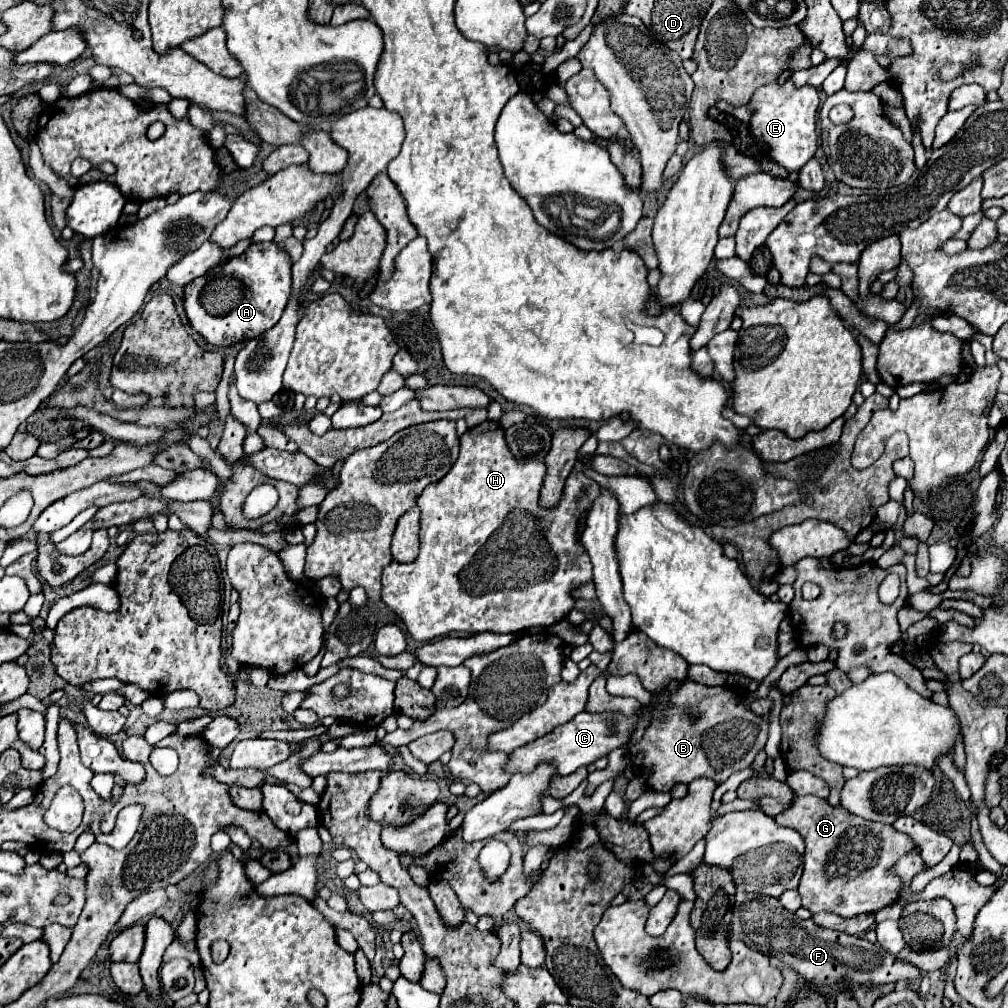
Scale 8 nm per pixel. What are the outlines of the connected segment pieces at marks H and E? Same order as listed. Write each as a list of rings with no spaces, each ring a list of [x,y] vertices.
[[[485,421],[473,429],[467,429],[461,435],[461,453],[459,459],[455,461],[455,465],[451,467],[451,471],[439,479],[437,483],[427,485],[427,489],[423,489],[423,493],[419,495],[419,509],[421,509],[421,529],[419,529],[419,539],[421,539],[421,551],[419,557],[411,563],[397,563],[391,561],[391,565],[387,565],[381,573],[381,597],[383,603],[397,615],[397,619],[405,625],[407,633],[415,639],[415,641],[431,641],[435,637],[447,635],[451,631],[465,631],[465,633],[483,633],[483,631],[491,631],[491,633],[519,633],[523,629],[529,627],[549,627],[555,625],[557,621],[565,619],[569,615],[569,611],[575,607],[575,599],[571,597],[571,589],[575,585],[587,583],[593,579],[593,565],[591,559],[587,555],[587,551],[583,549],[581,541],[577,539],[577,523],[581,513],[589,511],[593,505],[593,499],[599,495],[599,485],[595,481],[591,481],[589,477],[585,477],[581,471],[573,469],[571,475],[567,477],[565,483],[565,491],[563,497],[559,501],[559,505],[555,509],[541,509],[539,507],[539,489],[545,477],[545,463],[543,461],[525,461],[521,463],[519,459],[515,459],[515,455],[511,453],[511,449],[505,443],[505,431],[497,421]]]
[[[791,79],[785,85],[777,85],[777,81],[759,87],[751,99],[751,133],[763,153],[785,167],[787,171],[799,173],[799,169],[815,155],[817,149],[817,133],[815,133],[815,115],[819,107],[819,93],[815,87],[805,85],[795,89]]]

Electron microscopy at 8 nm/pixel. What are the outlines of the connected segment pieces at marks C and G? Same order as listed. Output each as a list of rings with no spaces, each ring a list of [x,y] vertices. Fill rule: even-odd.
[[[587,711],[575,715],[569,723],[555,727],[545,737],[539,737],[537,741],[531,741],[509,755],[509,763],[505,767],[507,773],[531,773],[541,763],[555,765],[555,771],[559,775],[569,775],[581,765],[591,765],[595,759],[609,755],[615,747],[627,745],[635,725],[639,723],[639,717],[625,717],[623,713],[599,713],[591,715]]]
[[[815,795],[793,797],[787,815],[777,815],[775,821],[793,827],[805,839],[805,871],[799,883],[803,907],[811,913],[829,911],[841,917],[875,913],[897,901],[901,879],[891,871],[899,857],[911,851],[919,853],[919,845],[893,825],[871,823],[847,813],[843,807],[831,807]]]

